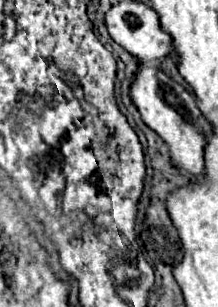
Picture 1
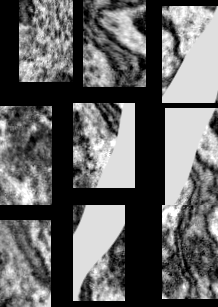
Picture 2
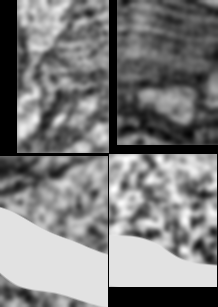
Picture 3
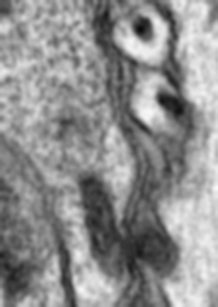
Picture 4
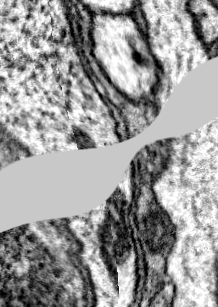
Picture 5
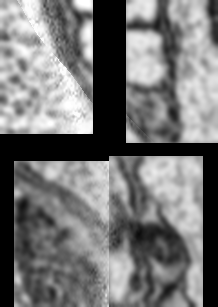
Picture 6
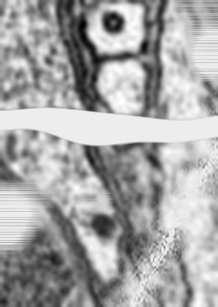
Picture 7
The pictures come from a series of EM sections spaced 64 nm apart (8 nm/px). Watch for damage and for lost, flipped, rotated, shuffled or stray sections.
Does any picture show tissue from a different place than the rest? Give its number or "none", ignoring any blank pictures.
3

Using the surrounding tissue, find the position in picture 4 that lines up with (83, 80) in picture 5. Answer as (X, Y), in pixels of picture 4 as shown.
(103, 115)

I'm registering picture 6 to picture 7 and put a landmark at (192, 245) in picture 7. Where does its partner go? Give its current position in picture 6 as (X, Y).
(191, 258)

